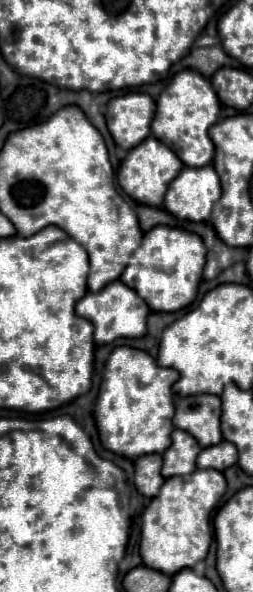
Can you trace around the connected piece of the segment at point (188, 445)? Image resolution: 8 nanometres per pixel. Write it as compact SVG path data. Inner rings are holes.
M173 430L171 440L173 444L163 454L163 478L191 474L195 470L195 460L201 452L201 446L197 440L193 440L193 436L189 436L189 432L181 430Z

